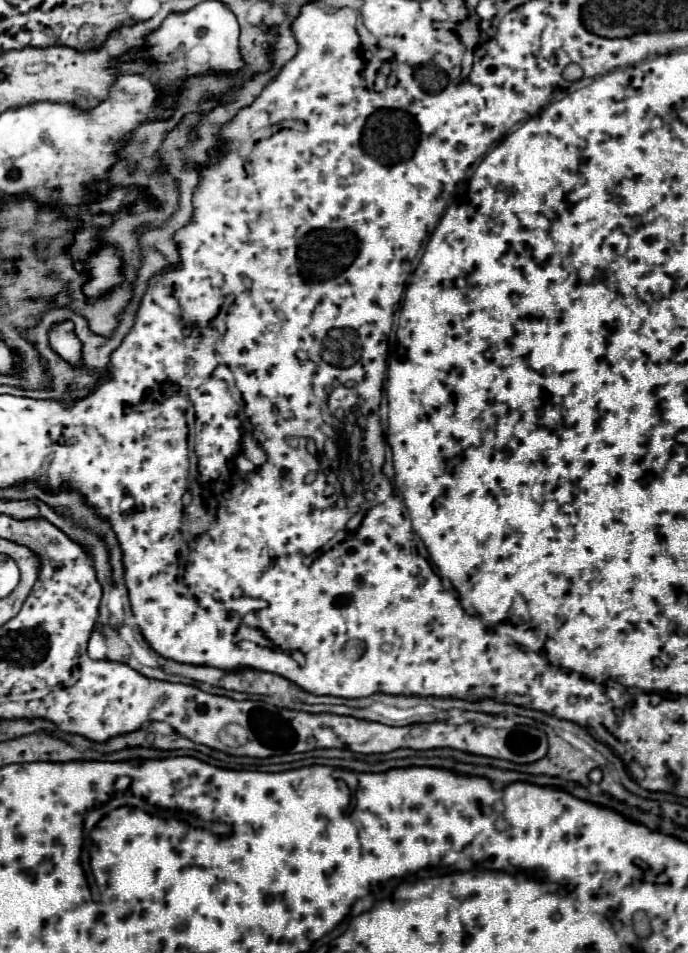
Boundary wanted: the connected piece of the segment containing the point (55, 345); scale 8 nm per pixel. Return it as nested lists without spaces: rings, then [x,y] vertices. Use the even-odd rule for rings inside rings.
[[[70,319],[54,323],[48,331],[50,349],[68,365],[82,367],[82,343],[74,333],[74,323]]]

